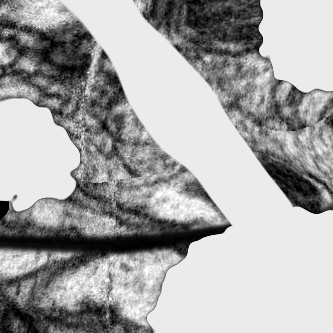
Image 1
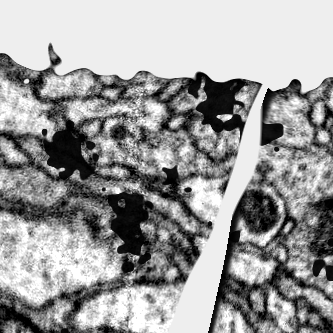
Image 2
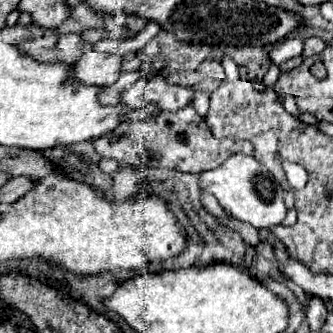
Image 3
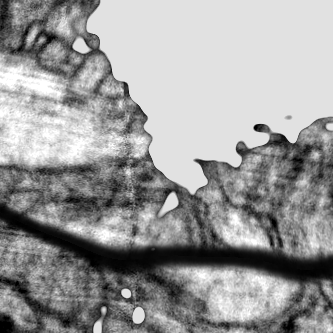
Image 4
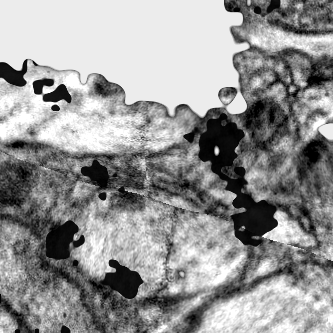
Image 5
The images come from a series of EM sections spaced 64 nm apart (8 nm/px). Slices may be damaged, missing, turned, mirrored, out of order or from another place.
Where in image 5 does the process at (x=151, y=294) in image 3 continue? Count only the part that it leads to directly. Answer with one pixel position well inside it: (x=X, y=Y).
(x=303, y=310)

